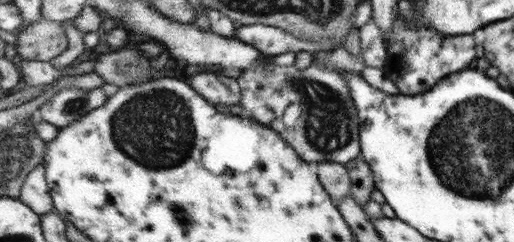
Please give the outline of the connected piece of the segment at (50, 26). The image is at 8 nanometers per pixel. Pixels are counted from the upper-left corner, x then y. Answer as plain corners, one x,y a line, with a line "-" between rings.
40,20
18,32
18,54
30,61
52,61
71,47
71,38
63,22

